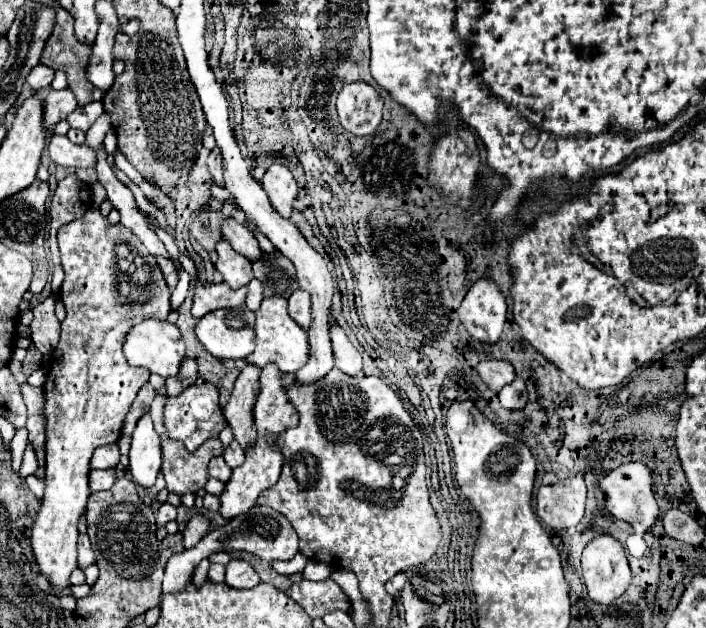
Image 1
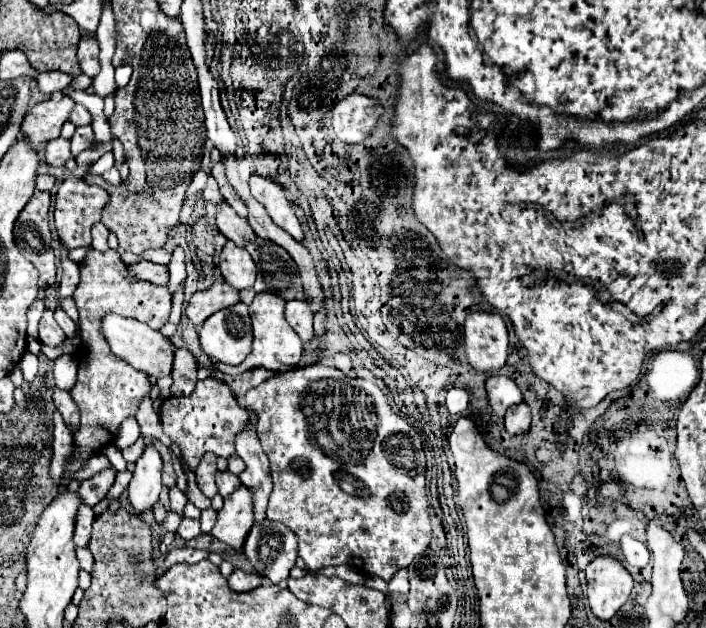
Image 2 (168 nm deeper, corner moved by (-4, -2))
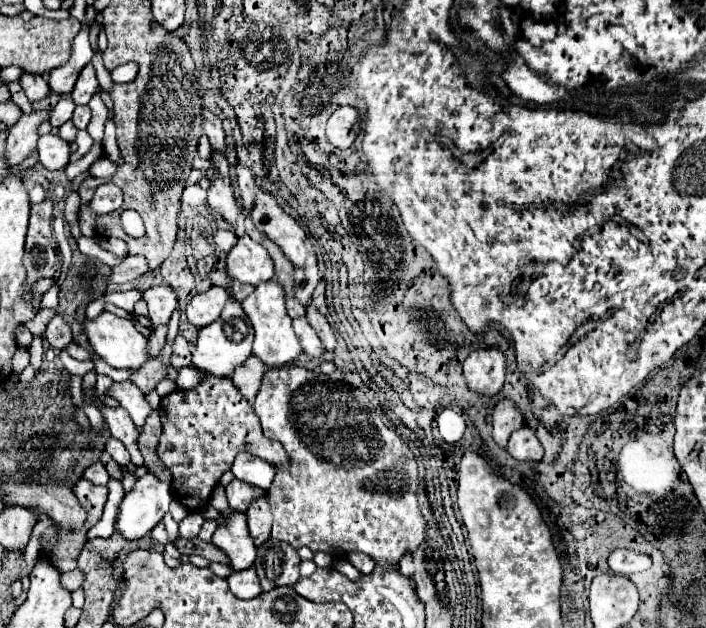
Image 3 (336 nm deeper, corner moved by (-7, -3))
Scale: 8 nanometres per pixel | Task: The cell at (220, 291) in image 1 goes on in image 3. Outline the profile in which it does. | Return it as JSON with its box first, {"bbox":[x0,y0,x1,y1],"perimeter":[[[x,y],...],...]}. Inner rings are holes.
{"bbox":[185,286,229,328],"perimeter":[[[211,286],[207,292],[193,296],[193,300],[187,304],[185,314],[193,326],[203,328],[221,316],[221,310],[227,300],[229,294],[225,288]]]}

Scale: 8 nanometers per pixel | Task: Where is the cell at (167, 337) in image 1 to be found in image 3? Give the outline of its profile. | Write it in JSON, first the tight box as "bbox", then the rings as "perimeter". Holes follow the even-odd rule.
{"bbox":[83,312,151,370],"perimeter":[[[101,312],[95,320],[85,320],[83,328],[95,354],[113,368],[137,370],[151,358],[149,338],[139,334],[125,318]]]}

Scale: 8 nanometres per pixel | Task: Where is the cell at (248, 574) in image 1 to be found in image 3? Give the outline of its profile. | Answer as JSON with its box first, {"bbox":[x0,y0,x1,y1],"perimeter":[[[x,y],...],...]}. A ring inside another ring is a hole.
{"bbox":[227,568,263,600],"perimeter":[[[253,568],[233,572],[227,580],[229,580],[231,592],[237,598],[245,598],[247,600],[247,598],[255,598],[255,596],[259,596],[263,592],[261,584],[259,584],[259,578],[257,578],[257,574],[255,574]]]}

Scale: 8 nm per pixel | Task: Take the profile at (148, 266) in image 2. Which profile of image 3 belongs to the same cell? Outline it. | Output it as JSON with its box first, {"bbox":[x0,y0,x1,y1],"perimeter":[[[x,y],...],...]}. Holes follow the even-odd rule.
{"bbox":[107,256,149,284],"perimeter":[[[127,256],[125,262],[111,268],[107,280],[113,284],[127,284],[127,282],[139,280],[147,272],[149,272],[149,266],[147,266],[147,260],[143,256]]]}

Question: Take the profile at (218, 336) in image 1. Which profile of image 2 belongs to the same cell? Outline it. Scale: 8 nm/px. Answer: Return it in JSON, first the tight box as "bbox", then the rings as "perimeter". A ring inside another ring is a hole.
{"bbox":[200,303,252,365],"perimeter":[[[236,303],[208,317],[200,327],[200,345],[212,361],[240,365],[252,351],[252,327],[248,307]]]}

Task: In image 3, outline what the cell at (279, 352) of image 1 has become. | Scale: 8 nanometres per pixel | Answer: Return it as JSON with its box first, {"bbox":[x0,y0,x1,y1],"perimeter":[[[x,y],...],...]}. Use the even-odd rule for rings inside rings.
{"bbox":[243,280,301,368],"perimeter":[[[267,280],[261,282],[253,294],[249,294],[243,300],[243,310],[249,316],[253,330],[255,330],[255,342],[253,342],[253,356],[261,358],[269,368],[281,368],[285,364],[291,364],[301,354],[301,344],[291,328],[291,318],[285,310],[285,292],[283,286]]]}

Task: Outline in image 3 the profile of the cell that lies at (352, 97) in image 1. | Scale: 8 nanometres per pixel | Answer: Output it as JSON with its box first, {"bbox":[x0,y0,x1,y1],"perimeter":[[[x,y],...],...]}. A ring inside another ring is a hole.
{"bbox":[327,106,359,150],"perimeter":[[[353,106],[337,108],[331,114],[329,122],[327,122],[327,138],[329,138],[329,142],[333,146],[341,148],[341,150],[349,148],[357,138],[355,130],[353,130],[357,122],[359,122],[359,112]]]}

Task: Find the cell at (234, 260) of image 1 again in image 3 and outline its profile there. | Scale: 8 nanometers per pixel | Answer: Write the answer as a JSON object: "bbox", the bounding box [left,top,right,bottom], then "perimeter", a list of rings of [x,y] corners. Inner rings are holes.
{"bbox":[227,234,273,286],"perimeter":[[[247,234],[241,236],[227,254],[227,276],[253,286],[269,280],[273,276],[273,264],[267,250]]]}

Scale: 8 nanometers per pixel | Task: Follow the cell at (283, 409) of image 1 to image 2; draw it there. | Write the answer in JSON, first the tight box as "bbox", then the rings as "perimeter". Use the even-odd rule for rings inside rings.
{"bbox":[212,485,252,549],"perimeter":[[[242,485],[238,491],[234,491],[234,495],[224,499],[224,507],[218,511],[212,535],[234,549],[242,549],[252,525],[252,493]]]}

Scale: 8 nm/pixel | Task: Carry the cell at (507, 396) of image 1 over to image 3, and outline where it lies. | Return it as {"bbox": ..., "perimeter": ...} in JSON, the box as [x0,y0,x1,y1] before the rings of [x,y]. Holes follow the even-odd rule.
{"bbox":[507,426,543,460],"perimeter":[[[523,426],[515,430],[507,442],[507,450],[517,460],[541,460],[543,458],[543,446],[539,444],[537,436],[529,426]]]}

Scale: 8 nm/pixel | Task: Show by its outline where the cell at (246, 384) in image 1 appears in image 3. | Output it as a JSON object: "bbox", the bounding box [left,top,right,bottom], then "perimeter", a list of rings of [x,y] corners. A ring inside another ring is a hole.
{"bbox":[247,492,273,546],"perimeter":[[[263,492],[263,496],[259,496],[251,502],[251,506],[247,510],[247,524],[249,524],[249,534],[255,542],[255,546],[263,544],[263,540],[269,538],[273,514],[271,514],[271,506],[267,500],[267,492]]]}

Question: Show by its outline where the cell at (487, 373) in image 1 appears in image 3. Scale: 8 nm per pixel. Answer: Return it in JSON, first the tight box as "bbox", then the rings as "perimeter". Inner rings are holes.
{"bbox":[493,398,525,446],"perimeter":[[[501,398],[493,408],[493,438],[497,444],[505,446],[511,432],[525,424],[521,410],[515,406],[511,398]]]}

